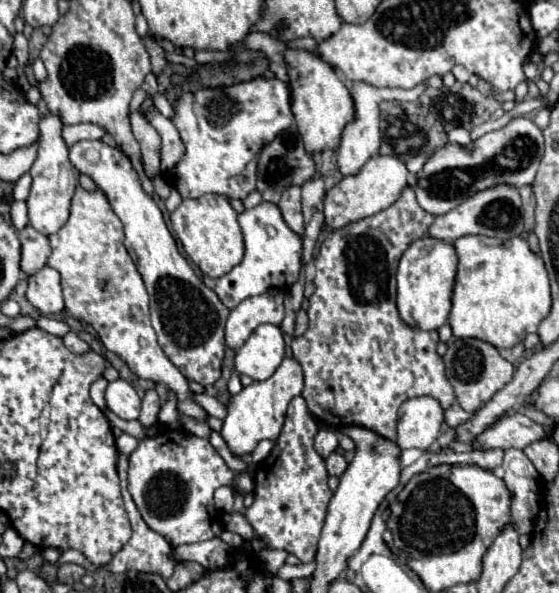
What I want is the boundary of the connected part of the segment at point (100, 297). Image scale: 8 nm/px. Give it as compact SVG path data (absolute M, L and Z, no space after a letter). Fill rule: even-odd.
M77 184L75 194L71 198L69 220L65 222L65 226L57 234L49 236L51 254L49 254L47 264L61 274L65 308L75 318L85 320L87 324L91 324L93 330L99 334L103 346L107 350L115 352L119 358L123 358L133 374L137 374L139 378L145 378L145 380L153 380L155 384L161 384L161 386L173 390L177 394L177 410L181 414L197 418L197 420L205 420L207 412L191 400L191 390L189 390L187 378L169 362L169 358L165 356L165 352L157 344L157 336L155 336L155 330L153 330L151 320L149 320L149 296L147 296L143 278L135 268L135 262L131 260L131 256L127 254L127 250L123 246L123 240L125 240L123 224L117 218L117 214L113 212L105 192L101 188L85 190L83 186Z

